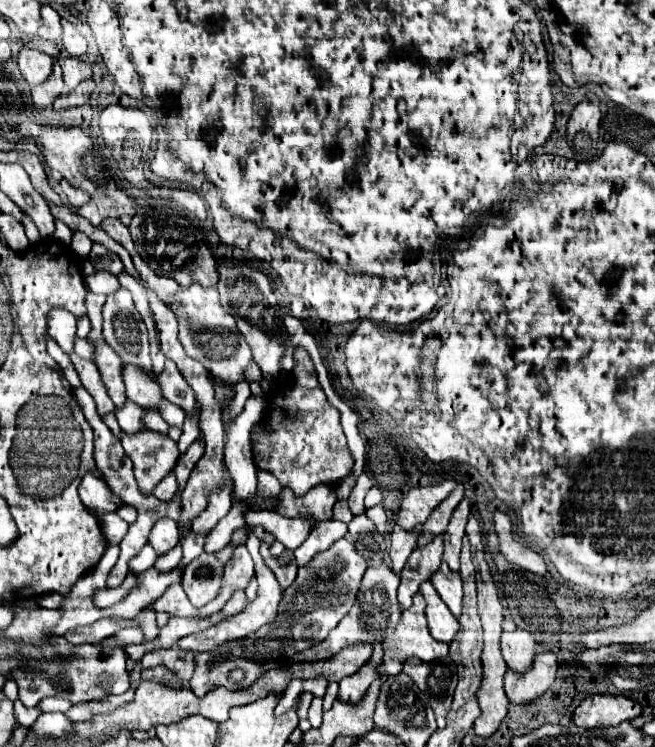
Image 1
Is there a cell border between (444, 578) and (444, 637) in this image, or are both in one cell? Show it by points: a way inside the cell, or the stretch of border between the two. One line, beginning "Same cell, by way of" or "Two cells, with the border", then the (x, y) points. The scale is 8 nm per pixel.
Two cells, with the border (430, 580), (443, 603), (449, 608), (455, 619), (458, 620)

